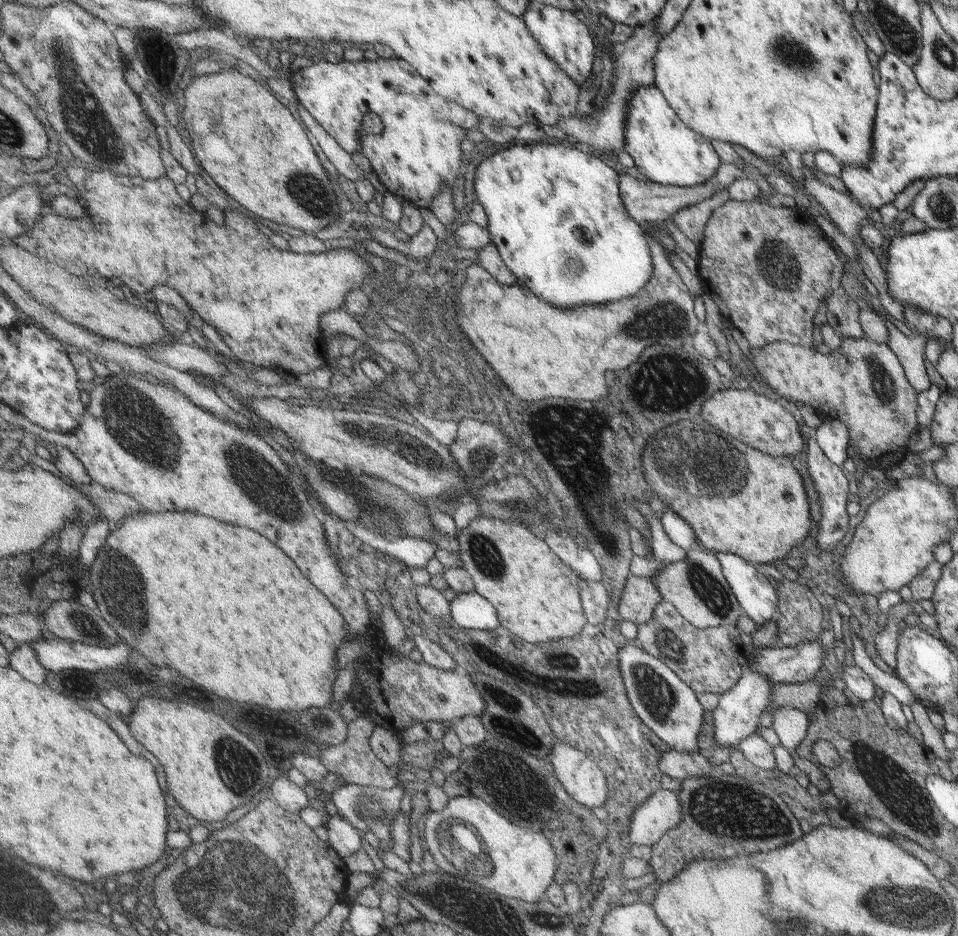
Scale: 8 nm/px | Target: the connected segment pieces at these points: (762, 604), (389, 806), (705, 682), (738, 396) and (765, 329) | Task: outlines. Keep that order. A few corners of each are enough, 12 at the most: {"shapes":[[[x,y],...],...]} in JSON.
{"shapes":[[[714,553],[742,612],[779,620],[772,581],[733,553]],[[345,784],[332,792],[339,814],[390,848],[402,792]],[[668,601],[636,638],[694,692],[745,665],[735,628],[695,628]],[[746,386],[714,392],[698,418],[769,456],[803,448],[793,416]],[[728,200],[697,276],[753,349],[815,346],[850,263],[800,206]]]}

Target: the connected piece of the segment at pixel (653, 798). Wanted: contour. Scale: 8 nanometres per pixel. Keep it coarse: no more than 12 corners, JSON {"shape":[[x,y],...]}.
{"shape":[[676,793],[650,795],[631,819],[630,841],[655,844],[676,827]]}

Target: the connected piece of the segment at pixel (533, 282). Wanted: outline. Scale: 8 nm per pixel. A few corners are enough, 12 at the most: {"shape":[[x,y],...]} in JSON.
{"shape":[[567,144],[476,167],[490,241],[555,308],[653,275],[617,174]]}

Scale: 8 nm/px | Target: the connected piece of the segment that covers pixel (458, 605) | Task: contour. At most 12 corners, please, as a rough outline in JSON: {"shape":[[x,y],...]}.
{"shape":[[475,591],[448,602],[455,627],[491,631],[496,608]]}

